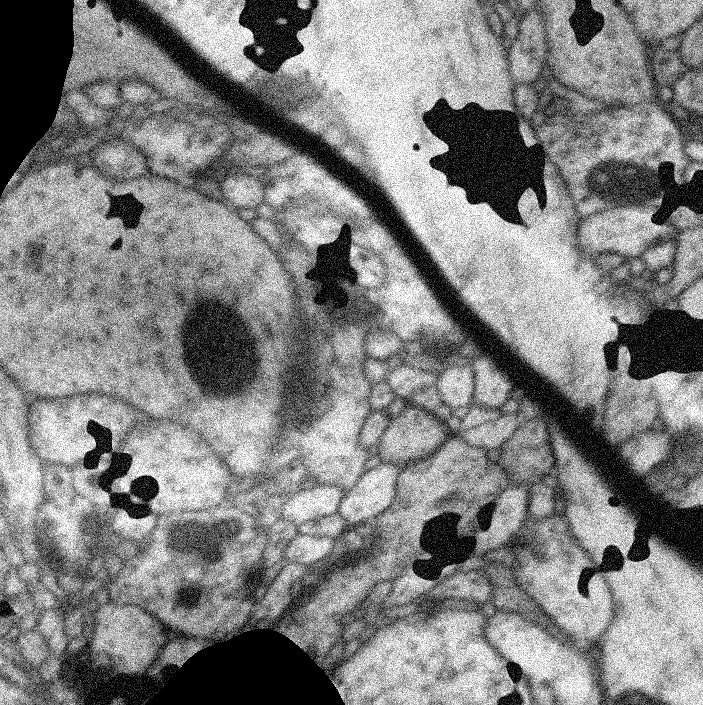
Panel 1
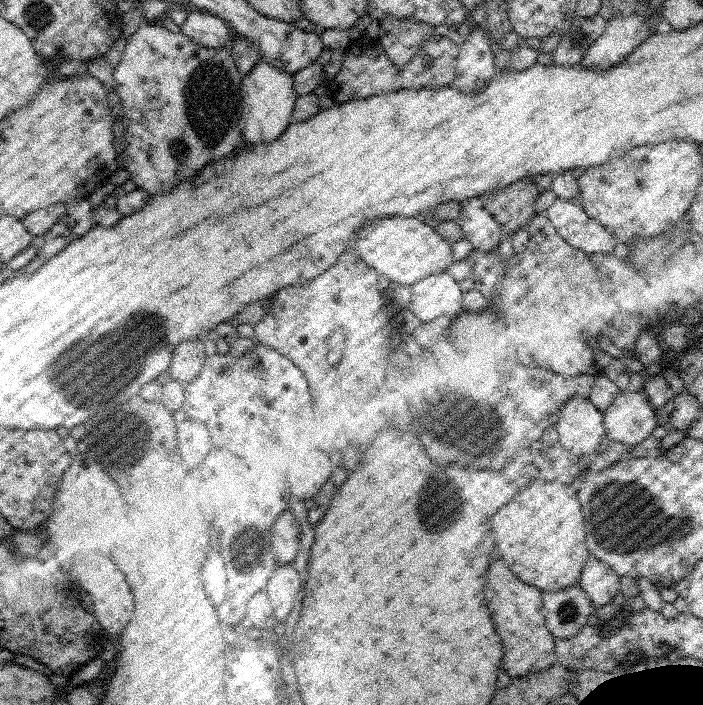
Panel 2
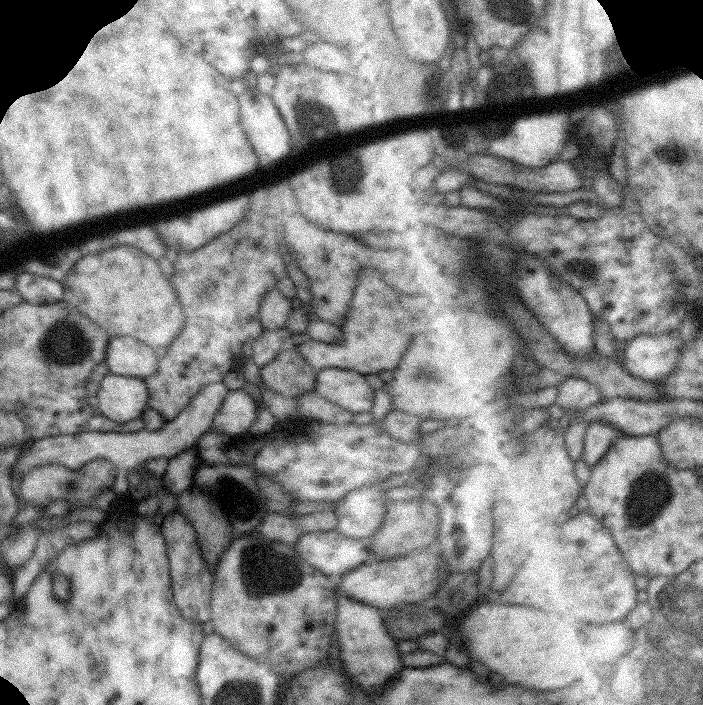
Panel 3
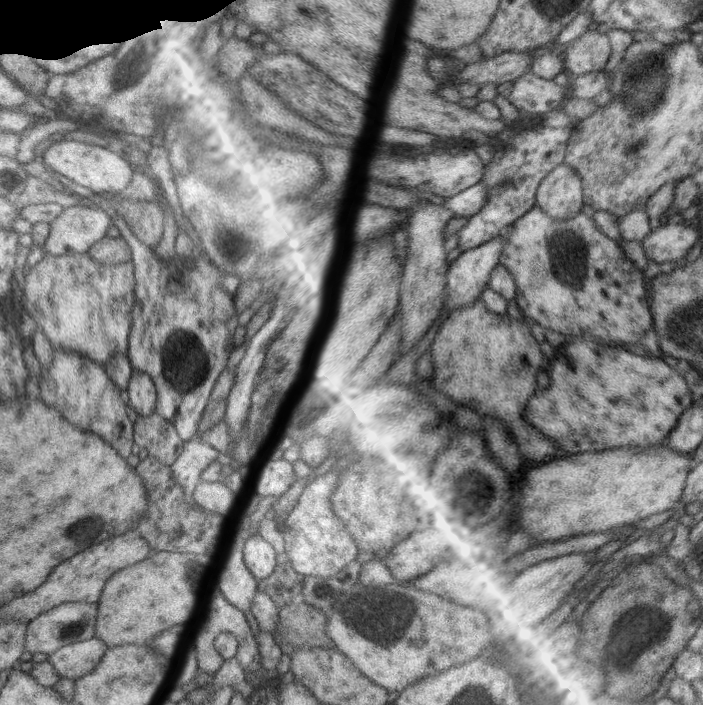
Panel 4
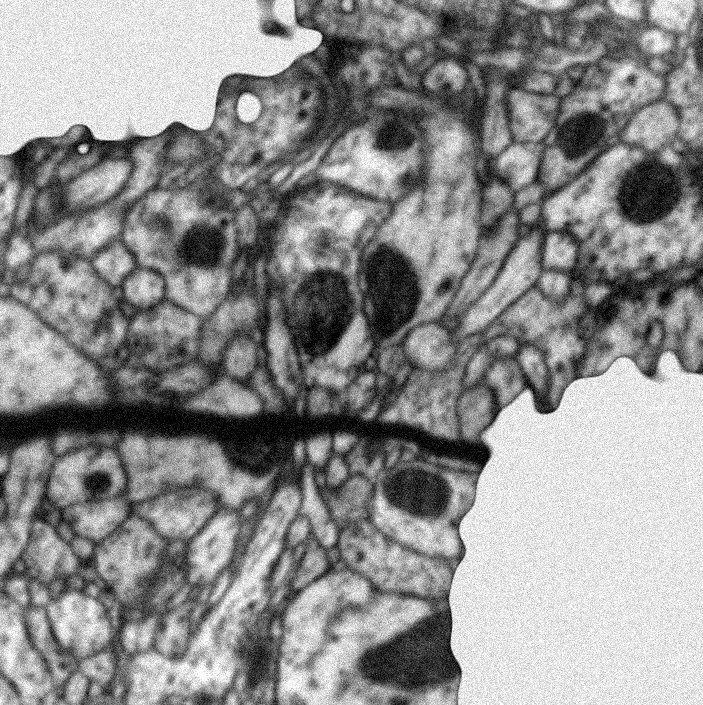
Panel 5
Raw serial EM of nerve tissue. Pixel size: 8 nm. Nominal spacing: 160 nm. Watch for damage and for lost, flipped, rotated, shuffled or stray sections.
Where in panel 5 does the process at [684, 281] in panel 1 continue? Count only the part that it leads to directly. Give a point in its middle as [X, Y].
[653, 128]

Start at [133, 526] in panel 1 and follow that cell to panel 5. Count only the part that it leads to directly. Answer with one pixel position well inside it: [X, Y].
[92, 520]

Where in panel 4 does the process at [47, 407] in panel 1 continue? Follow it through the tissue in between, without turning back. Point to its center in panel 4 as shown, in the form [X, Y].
[80, 578]

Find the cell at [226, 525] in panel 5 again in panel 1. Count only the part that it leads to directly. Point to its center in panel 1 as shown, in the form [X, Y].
[307, 550]

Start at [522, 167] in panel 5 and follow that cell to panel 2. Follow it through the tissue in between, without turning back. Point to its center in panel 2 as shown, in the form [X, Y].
[204, 28]

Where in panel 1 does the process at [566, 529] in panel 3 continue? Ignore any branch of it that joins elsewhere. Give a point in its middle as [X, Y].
[687, 378]

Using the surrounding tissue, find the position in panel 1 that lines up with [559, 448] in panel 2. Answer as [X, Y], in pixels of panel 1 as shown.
[276, 493]

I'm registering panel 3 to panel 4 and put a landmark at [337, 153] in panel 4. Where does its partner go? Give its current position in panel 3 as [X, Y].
[564, 168]

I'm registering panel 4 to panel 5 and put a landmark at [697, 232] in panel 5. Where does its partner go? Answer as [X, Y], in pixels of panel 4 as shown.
[623, 304]

